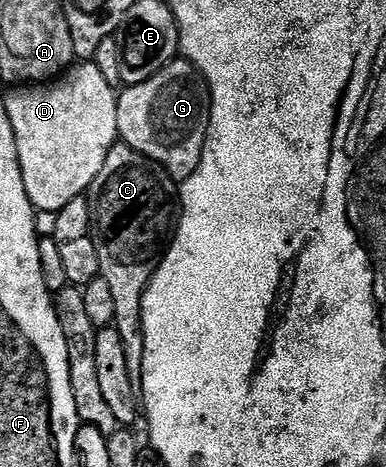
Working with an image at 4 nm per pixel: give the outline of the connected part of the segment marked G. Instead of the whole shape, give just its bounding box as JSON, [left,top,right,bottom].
[116,59,210,183]

